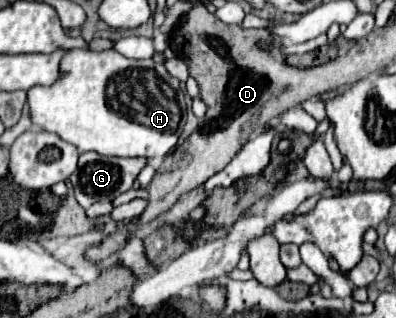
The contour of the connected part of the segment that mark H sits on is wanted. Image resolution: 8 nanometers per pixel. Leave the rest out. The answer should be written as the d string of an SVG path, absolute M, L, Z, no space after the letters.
M72 48L64 50L60 72L62 76L54 84L34 86L28 90L30 120L38 128L58 134L62 140L74 144L80 152L98 152L102 156L144 156L152 160L164 158L176 146L186 122L186 102L180 82L166 72L164 64L156 64L154 60L130 60L114 48L102 52Z

